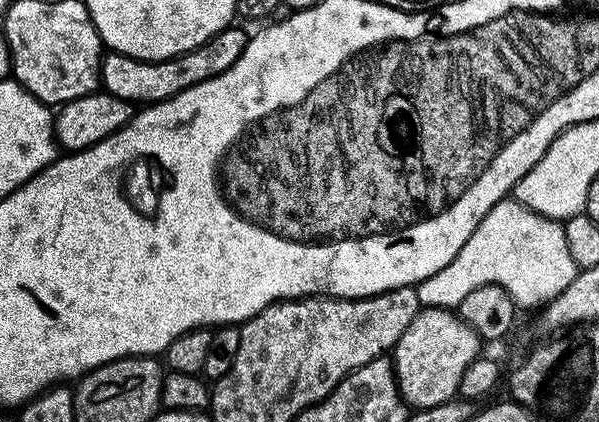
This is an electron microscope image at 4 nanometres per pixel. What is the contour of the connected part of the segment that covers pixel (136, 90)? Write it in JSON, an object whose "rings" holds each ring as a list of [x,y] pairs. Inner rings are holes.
{"rings":[[[232,26],[209,42],[205,42],[205,46],[179,56],[176,60],[162,60],[160,64],[148,64],[128,56],[111,54],[103,61],[101,84],[111,96],[126,100],[132,106],[160,104],[185,90],[193,90],[193,86],[201,86],[201,82],[209,82],[225,74],[225,70],[237,66],[237,62],[241,62],[241,54],[245,54],[248,39],[248,33],[243,33],[239,26]]]}

